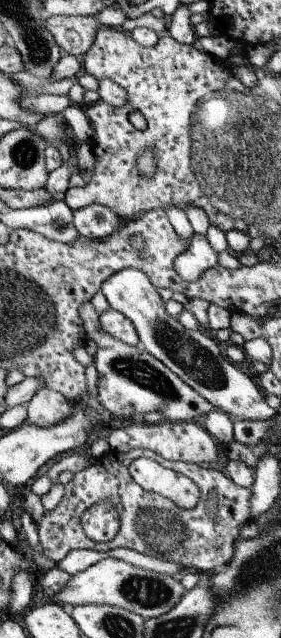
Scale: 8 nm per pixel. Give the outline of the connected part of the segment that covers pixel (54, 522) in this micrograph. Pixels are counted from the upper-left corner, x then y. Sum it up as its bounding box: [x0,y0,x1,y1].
[35,449,252,574]

